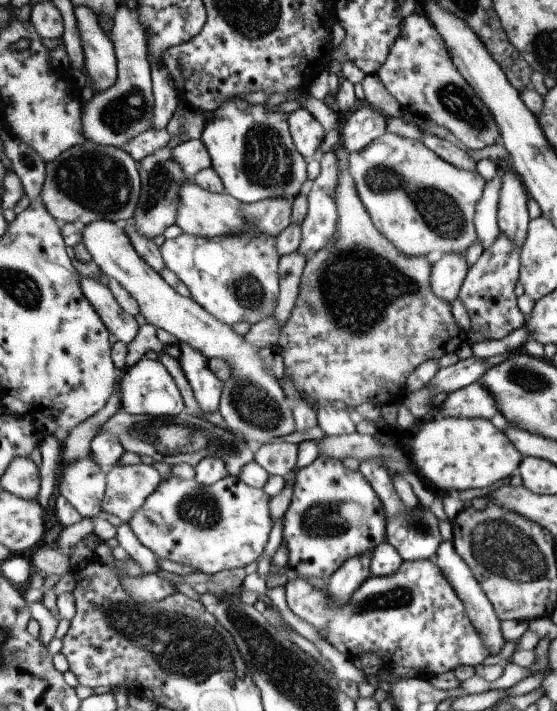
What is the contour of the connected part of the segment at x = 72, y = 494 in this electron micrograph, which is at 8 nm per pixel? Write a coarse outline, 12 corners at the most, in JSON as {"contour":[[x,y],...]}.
{"contour":[[91,456],[61,464],[59,492],[99,517],[107,471]]}

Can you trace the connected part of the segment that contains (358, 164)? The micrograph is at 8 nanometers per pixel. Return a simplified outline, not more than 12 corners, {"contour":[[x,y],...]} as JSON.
{"contour":[[390,131],[348,164],[400,252],[465,254],[487,184]]}

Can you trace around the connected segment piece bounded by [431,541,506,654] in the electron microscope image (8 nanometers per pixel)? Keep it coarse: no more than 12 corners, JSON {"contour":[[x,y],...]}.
{"contour":[[445,541],[431,560],[462,597],[471,622],[493,654],[506,638],[472,568]]}

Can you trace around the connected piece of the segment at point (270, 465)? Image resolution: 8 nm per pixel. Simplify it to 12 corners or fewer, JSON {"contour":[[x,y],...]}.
{"contour":[[269,443],[255,452],[270,475],[297,468],[299,446]]}

